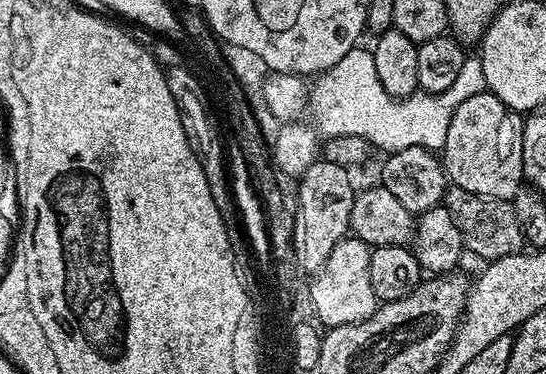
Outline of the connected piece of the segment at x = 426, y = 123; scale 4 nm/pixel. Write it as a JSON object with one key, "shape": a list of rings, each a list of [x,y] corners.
{"shape":[[[356,45],[333,65],[324,71],[310,84],[309,91],[315,94],[315,115],[319,119],[331,119],[339,131],[355,131],[353,137],[361,137],[372,148],[383,150],[383,153],[425,147],[428,151],[438,152],[445,145],[453,113],[461,101],[487,90],[485,73],[477,57],[464,58],[457,73],[457,81],[440,95],[428,95],[426,91],[416,90],[414,95],[396,98],[385,93],[381,79],[377,77],[377,65],[373,65],[370,50],[363,45]]]}

